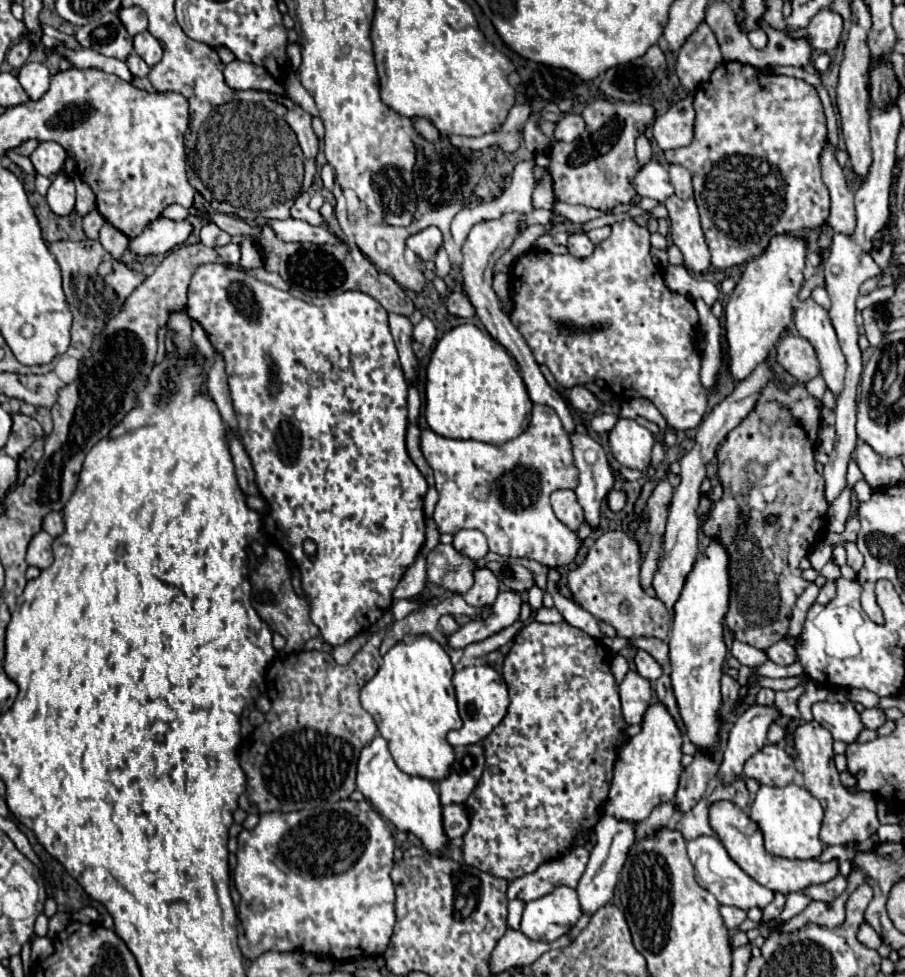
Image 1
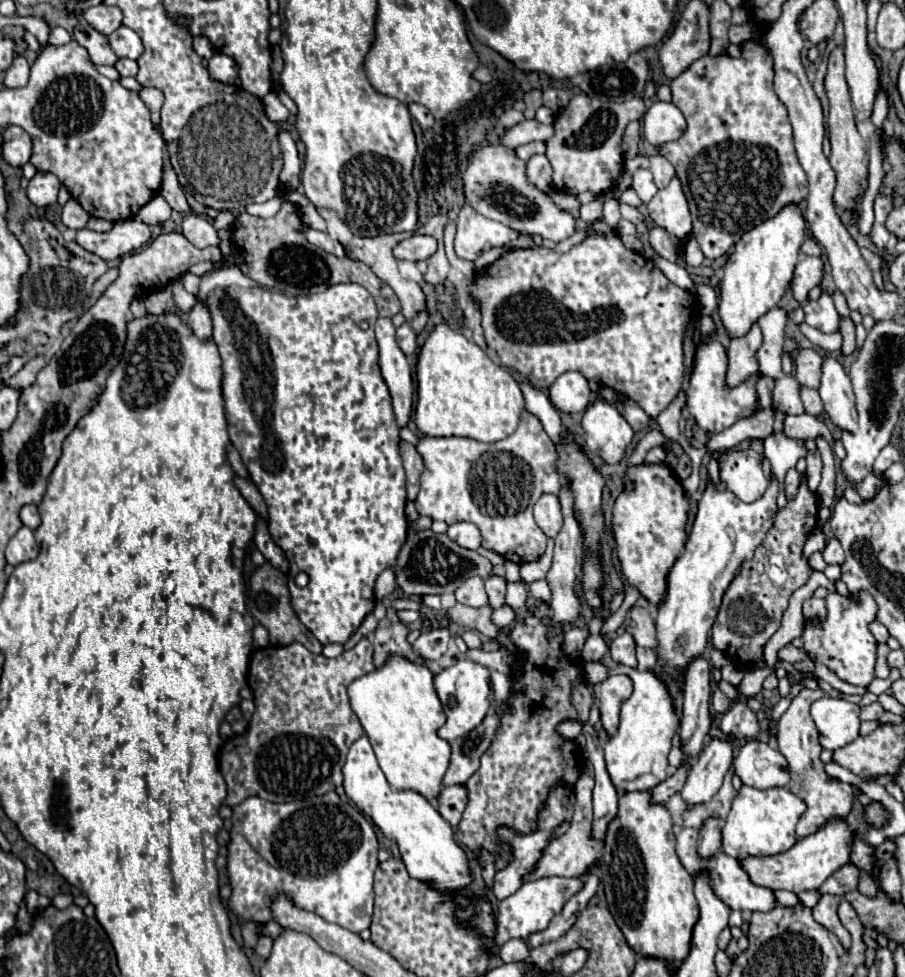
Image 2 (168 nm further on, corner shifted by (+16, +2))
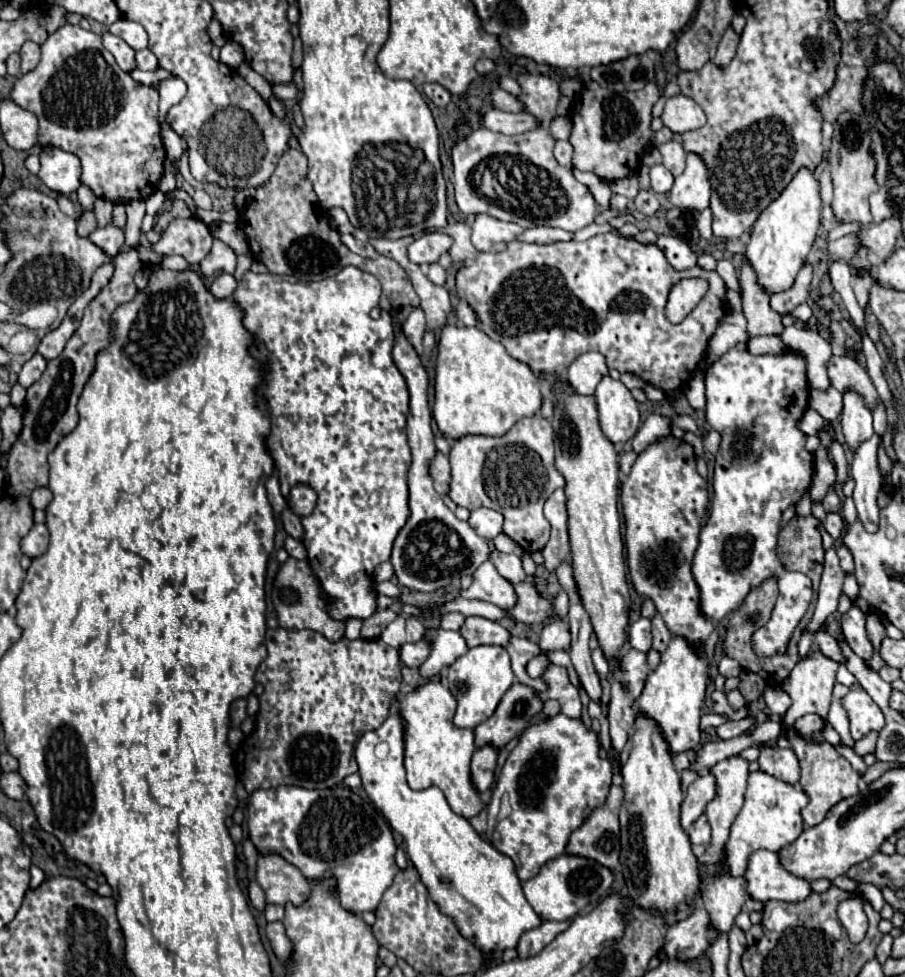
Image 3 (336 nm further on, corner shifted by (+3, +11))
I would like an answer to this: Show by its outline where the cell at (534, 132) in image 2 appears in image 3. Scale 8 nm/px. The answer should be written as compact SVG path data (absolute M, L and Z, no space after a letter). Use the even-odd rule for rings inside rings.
M491 109L481 119L483 127L489 127L491 131L499 131L505 135L517 135L523 131L529 131L537 127L537 119L529 113L507 113L501 109Z

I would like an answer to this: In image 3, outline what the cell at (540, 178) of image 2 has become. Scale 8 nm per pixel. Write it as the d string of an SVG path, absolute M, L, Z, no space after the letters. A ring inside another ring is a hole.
M557 141L555 145L555 159L565 165L565 167L571 167L571 157L573 157L573 147L569 141Z

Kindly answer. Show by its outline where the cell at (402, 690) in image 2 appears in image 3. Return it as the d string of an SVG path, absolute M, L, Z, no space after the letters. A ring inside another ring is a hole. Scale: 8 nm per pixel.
M427 683L411 691L397 707L405 719L405 769L409 787L429 789L435 785L445 793L447 803L457 815L465 819L477 817L485 809L485 801L471 781L475 739L471 729L459 729L453 725L457 701L451 691L441 683Z

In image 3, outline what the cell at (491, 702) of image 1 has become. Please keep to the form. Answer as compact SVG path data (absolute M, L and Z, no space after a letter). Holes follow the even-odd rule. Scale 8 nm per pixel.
M477 645L477 647L471 647L465 655L461 655L449 667L447 679L449 679L449 691L457 699L457 713L455 713L453 723L457 727L475 729L479 723L483 723L485 719L489 719L493 715L493 711L497 709L505 691L513 685L515 675L511 671L509 653L505 651L505 647Z

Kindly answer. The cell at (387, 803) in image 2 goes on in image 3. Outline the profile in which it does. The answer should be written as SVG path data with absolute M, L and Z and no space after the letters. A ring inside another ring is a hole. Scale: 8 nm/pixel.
M393 711L379 729L361 735L355 747L355 755L359 763L359 775L363 779L363 789L367 791L375 807L385 815L389 825L403 835L407 843L407 857L415 865L421 883L425 883L429 897L433 899L433 903L437 903L437 909L443 915L449 915L453 923L457 923L457 929L461 931L461 935L465 935L465 939L471 939L475 947L483 953L515 949L517 939L525 931L531 931L533 927L539 927L543 923L543 919L533 911L533 907L527 903L523 895L523 887L513 861L507 855L501 855L497 849L493 849L491 843L481 839L467 819L455 815L439 787L413 791L407 785L403 767L405 723L401 723L401 715L397 715L397 711Z

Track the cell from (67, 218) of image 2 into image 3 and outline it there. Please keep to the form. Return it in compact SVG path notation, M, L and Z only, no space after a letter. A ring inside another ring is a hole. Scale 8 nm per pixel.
M83 211L81 219L79 219L79 225L77 225L77 235L81 237L87 237L89 233L93 233L97 229L97 223L95 223L95 215L91 211Z

